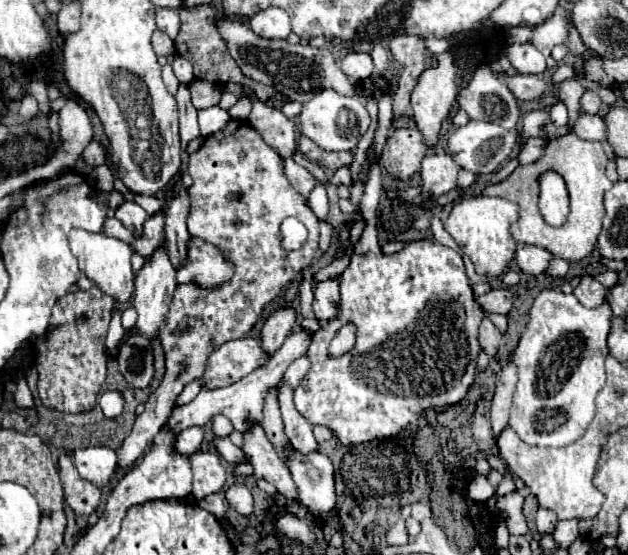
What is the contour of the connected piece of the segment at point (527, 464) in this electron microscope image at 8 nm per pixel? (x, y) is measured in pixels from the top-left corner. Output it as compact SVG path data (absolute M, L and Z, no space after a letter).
M506 427L496 439L496 447L508 469L536 495L540 507L556 511L558 519L592 519L598 515L604 495L592 483L596 471L592 471L592 463L584 463L584 455L572 459L572 445L568 445L568 451L548 451L548 447L526 445L516 431Z

